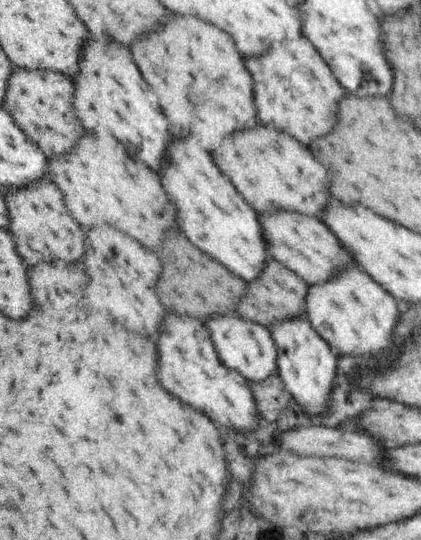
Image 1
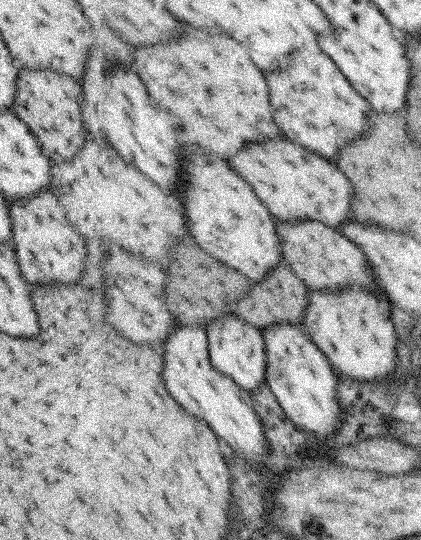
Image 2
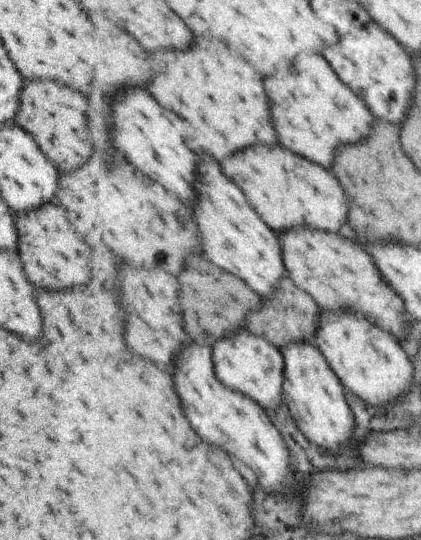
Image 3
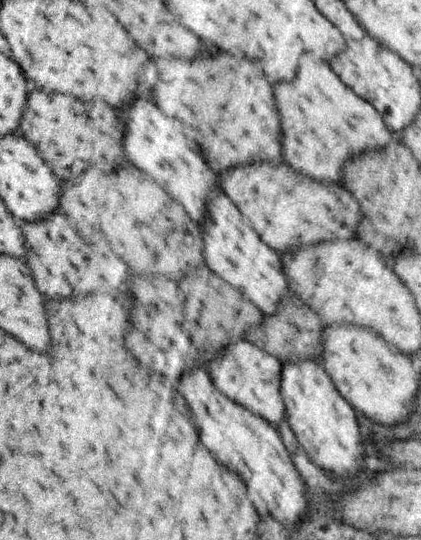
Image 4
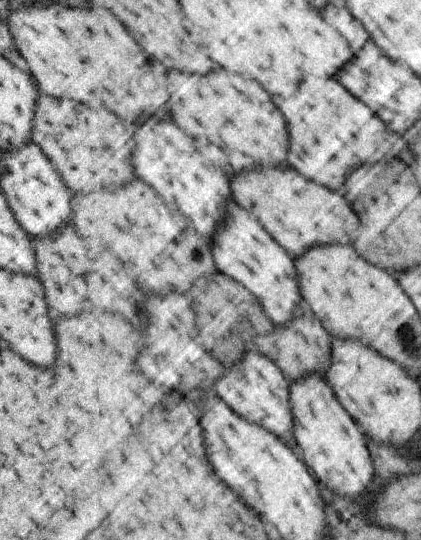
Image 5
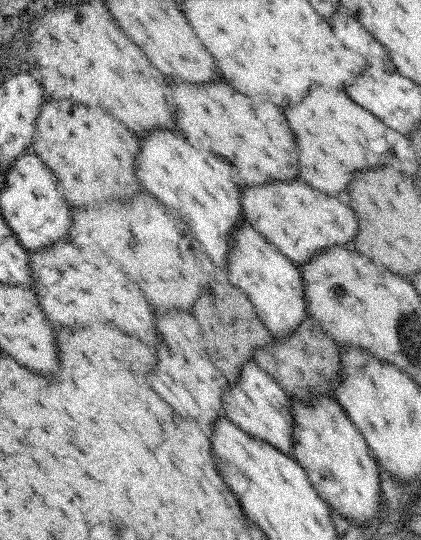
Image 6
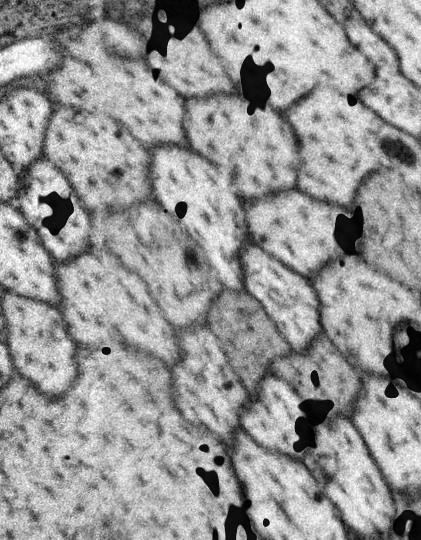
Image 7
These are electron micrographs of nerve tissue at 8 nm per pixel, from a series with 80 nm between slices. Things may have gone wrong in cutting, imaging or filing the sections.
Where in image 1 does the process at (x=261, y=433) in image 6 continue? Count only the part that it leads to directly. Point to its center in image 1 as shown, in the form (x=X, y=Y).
(x=247, y=347)

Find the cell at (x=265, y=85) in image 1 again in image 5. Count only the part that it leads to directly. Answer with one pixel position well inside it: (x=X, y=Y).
(x=331, y=132)

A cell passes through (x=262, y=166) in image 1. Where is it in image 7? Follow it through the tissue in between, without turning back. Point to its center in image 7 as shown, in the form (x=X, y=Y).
(x=307, y=235)

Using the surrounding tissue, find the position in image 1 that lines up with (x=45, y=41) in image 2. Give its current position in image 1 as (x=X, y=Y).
(x=42, y=48)

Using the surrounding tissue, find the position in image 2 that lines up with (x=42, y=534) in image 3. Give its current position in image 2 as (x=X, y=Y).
(x=44, y=522)

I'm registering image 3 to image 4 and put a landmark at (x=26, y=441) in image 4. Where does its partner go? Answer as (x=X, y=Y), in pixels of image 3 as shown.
(x=21, y=443)

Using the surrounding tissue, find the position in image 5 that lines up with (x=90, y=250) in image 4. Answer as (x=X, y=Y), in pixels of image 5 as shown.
(x=91, y=255)

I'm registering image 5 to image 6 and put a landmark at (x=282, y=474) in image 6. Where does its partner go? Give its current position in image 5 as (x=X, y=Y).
(x=286, y=473)

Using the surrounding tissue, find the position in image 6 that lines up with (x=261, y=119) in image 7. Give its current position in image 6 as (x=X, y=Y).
(x=266, y=122)

